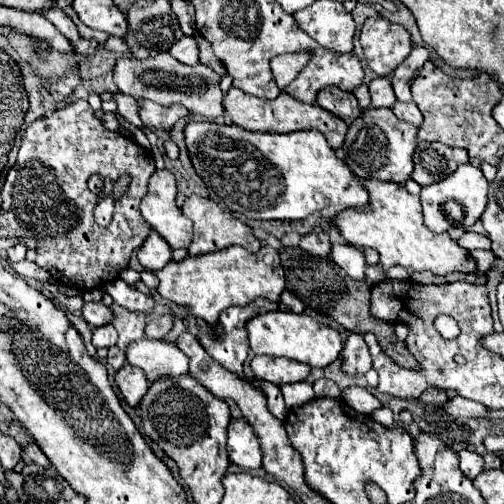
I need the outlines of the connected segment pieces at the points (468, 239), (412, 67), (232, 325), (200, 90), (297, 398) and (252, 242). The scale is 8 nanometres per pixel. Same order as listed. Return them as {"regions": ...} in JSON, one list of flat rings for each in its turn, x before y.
{"regions":[[[464,233,458,243,464,249,490,249,490,239,486,235,478,235,478,233]],[[414,47,412,53,392,73,392,87,400,101,412,101,410,87,412,87,412,81,418,77,424,61,428,61,428,49]],[[258,299,256,303,248,307,230,307,222,311,222,319,218,325,222,325,222,333,218,333,216,327,206,325,202,319,198,321,198,341,204,347,204,351,216,359,222,367,228,371,242,375,242,361,248,355,248,335,246,335,246,323,262,311,266,305,266,299]],[[158,53,148,59,132,59,120,57,114,67,114,83,120,93,130,95,134,99,150,99,160,105,184,105,192,115,202,115,206,119,216,119,224,113,222,107,222,91,218,87,220,75,216,75,210,67,204,65,182,65,168,53]],[[294,383,294,385,284,385,280,387,282,395,284,395,284,403,286,407,298,407,298,405,304,405,308,401,314,399,314,391,312,391,312,385,308,383]],[[190,195,190,197,186,197,186,201,182,205,182,213,188,219,192,219,192,223,194,223,194,239,192,239,190,249,188,249,188,255,192,255,192,257,212,253,212,251,220,251,220,249,230,247,230,245,240,245,240,247,244,247,252,253,260,249,260,241,252,235,252,229,246,223,224,213,212,199,206,199,206,197,200,197,200,195]]]}

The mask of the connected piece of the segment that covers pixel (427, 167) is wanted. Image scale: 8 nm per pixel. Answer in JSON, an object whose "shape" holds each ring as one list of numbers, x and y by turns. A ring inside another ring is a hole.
{"shape":[[418,143,412,179,420,185,432,185,446,179,458,169,458,165,468,161,468,151,464,149,446,147,442,143]]}

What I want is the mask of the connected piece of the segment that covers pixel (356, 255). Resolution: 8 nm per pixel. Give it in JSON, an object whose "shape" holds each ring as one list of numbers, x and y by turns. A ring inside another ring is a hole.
{"shape":[[332,245,332,259,356,281,366,279,366,257,354,245]]}

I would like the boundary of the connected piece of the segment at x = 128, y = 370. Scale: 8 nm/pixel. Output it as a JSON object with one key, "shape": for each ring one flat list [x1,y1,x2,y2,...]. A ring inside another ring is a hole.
{"shape":[[124,365,116,373,116,385,130,407,136,407,150,387,148,379,144,379,144,373,132,365]]}

